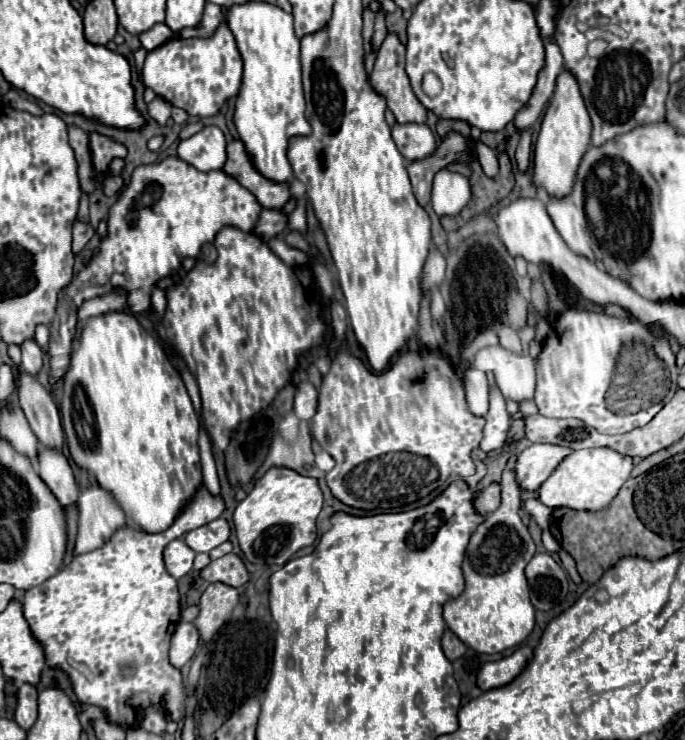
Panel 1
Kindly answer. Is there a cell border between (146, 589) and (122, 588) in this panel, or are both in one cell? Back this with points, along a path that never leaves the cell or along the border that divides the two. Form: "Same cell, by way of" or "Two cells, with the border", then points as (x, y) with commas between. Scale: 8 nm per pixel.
Same cell, by way of (138, 576), (124, 581)

